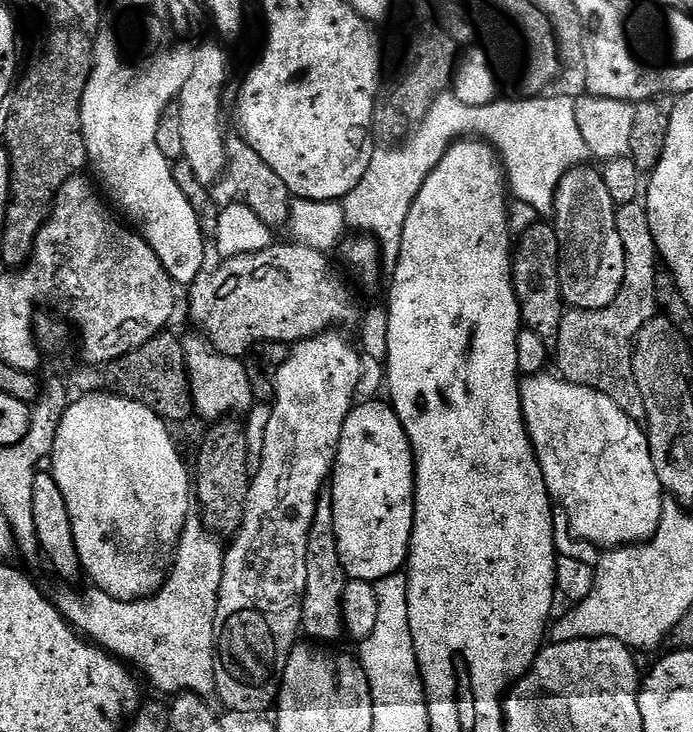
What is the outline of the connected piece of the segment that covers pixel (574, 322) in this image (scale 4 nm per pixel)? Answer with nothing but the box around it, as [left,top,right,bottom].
[554,201,659,413]

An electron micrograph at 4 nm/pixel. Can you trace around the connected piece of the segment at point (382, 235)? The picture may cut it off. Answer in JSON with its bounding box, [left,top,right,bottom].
[342,90,589,266]

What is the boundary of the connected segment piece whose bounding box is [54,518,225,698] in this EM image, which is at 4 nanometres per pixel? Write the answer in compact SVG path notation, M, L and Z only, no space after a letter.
M190 518L184 523L164 584L153 596L143 600L119 600L110 598L110 594L95 586L88 586L84 593L64 586L54 596L56 609L77 633L127 662L137 673L144 672L158 691L211 697L216 691L218 663L214 618L225 554L222 544L220 548L216 540L219 539L205 528L203 520Z

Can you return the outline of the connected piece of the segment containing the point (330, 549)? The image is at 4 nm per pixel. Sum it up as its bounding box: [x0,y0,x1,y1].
[302,495,346,642]

